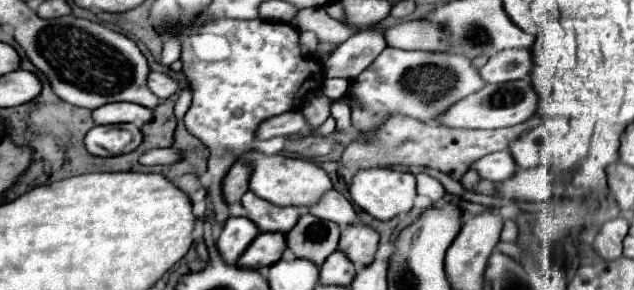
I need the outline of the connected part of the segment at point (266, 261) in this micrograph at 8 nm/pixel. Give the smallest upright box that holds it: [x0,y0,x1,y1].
[238,232,286,268]

